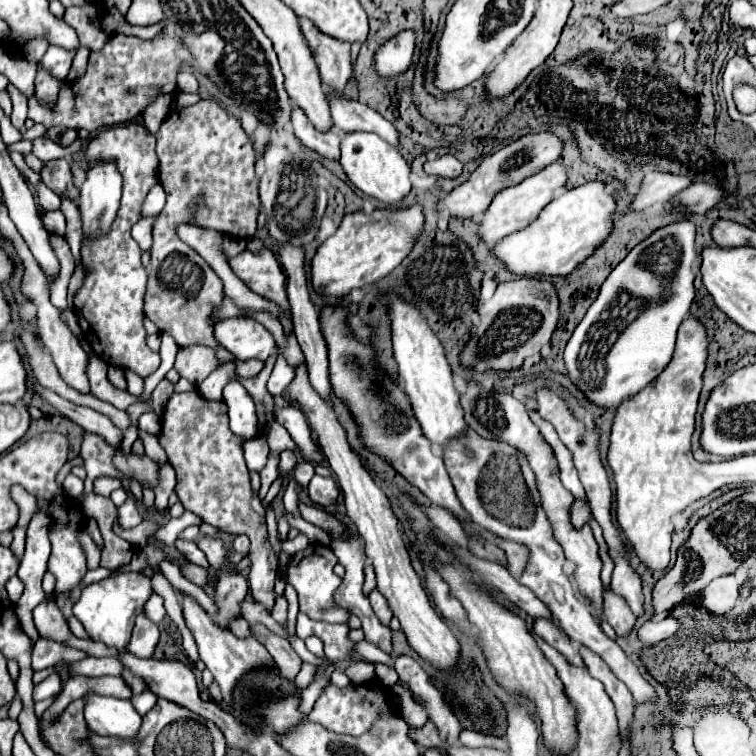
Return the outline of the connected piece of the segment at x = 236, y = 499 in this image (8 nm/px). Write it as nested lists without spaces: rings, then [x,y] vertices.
[[[197,391],[175,393],[161,417],[161,437],[159,443],[167,453],[169,463],[177,471],[175,493],[185,509],[199,515],[205,523],[217,525],[233,535],[245,533],[251,539],[251,571],[249,589],[255,601],[273,607],[275,591],[273,581],[277,573],[277,557],[267,537],[265,507],[259,493],[251,489],[249,469],[243,459],[243,439],[233,435],[227,421],[225,401],[207,401]]]

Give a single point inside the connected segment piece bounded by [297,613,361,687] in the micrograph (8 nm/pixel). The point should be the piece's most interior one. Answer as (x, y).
(340, 650)

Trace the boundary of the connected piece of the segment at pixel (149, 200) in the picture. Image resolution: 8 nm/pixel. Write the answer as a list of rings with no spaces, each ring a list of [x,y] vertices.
[[[159,183],[155,184],[149,191],[143,207],[141,208],[141,213],[145,217],[154,216],[162,210],[166,203],[166,194]]]

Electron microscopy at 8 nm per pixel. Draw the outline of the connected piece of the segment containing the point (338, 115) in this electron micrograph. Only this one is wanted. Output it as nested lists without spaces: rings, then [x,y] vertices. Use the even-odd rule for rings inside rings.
[[[329,93],[329,95],[331,95],[329,107],[331,107],[337,129],[341,129],[343,133],[371,131],[371,133],[377,133],[379,137],[383,137],[385,141],[389,141],[391,145],[397,145],[395,127],[385,117],[375,113],[375,109],[365,107],[363,103],[353,101],[345,95],[343,97],[335,97],[333,93]]]

